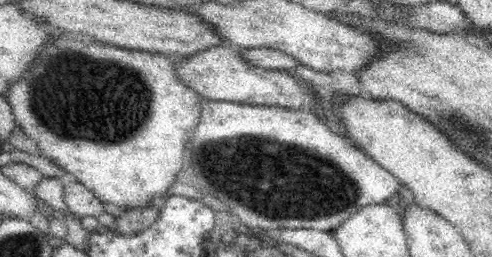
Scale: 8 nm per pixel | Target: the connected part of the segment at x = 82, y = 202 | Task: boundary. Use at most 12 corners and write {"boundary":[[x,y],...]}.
{"boundary":[[80,182],[63,184],[67,211],[98,219],[103,203]]}

